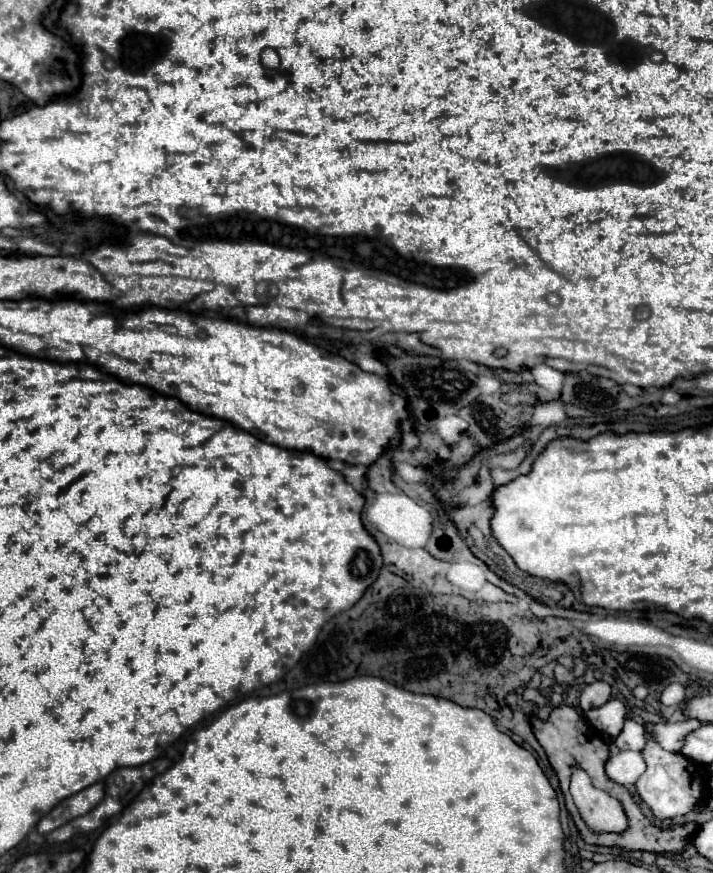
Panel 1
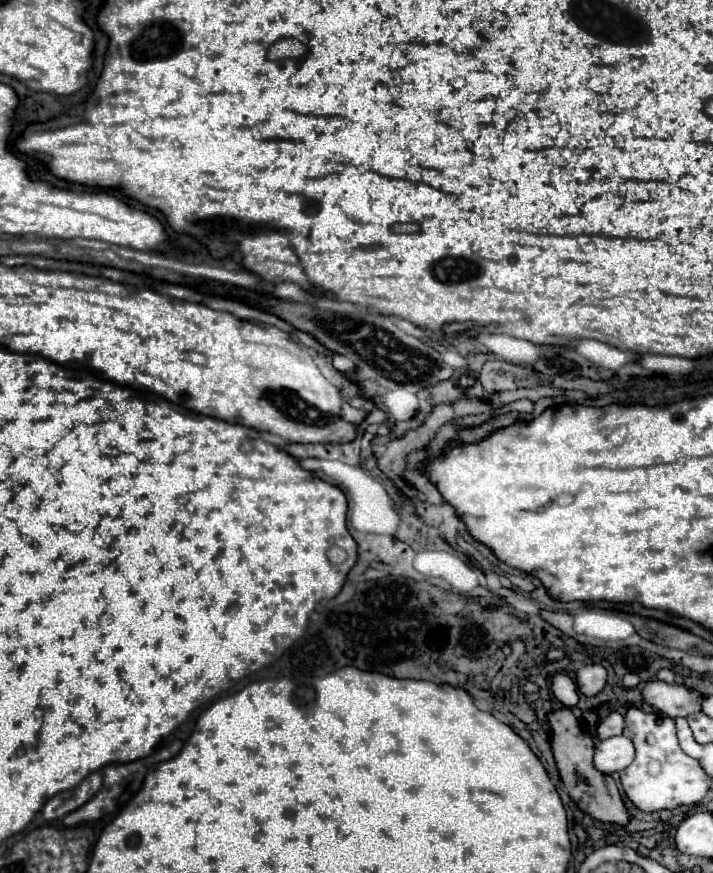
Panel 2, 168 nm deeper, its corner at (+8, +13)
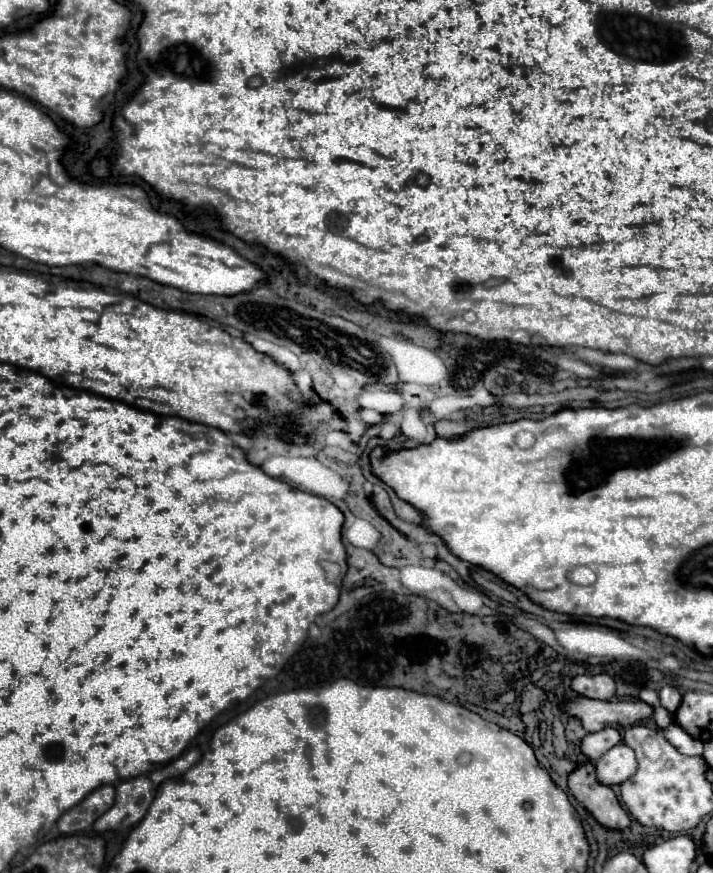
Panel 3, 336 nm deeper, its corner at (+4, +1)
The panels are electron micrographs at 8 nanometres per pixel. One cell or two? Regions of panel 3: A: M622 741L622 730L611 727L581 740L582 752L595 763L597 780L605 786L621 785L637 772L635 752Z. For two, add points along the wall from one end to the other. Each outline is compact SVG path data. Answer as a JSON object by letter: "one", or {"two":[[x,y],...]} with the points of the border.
{"A":{"two":[[622,742],[608,749],[594,762]]}}

